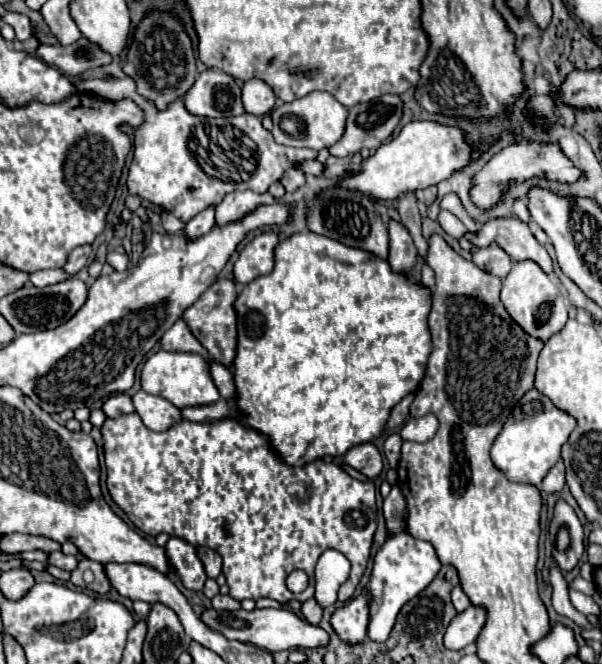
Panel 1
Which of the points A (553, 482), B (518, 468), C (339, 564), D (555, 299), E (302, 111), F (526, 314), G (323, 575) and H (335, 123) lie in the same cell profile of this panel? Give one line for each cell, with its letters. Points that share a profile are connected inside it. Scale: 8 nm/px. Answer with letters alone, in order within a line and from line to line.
A
B
C G
D F
E H

